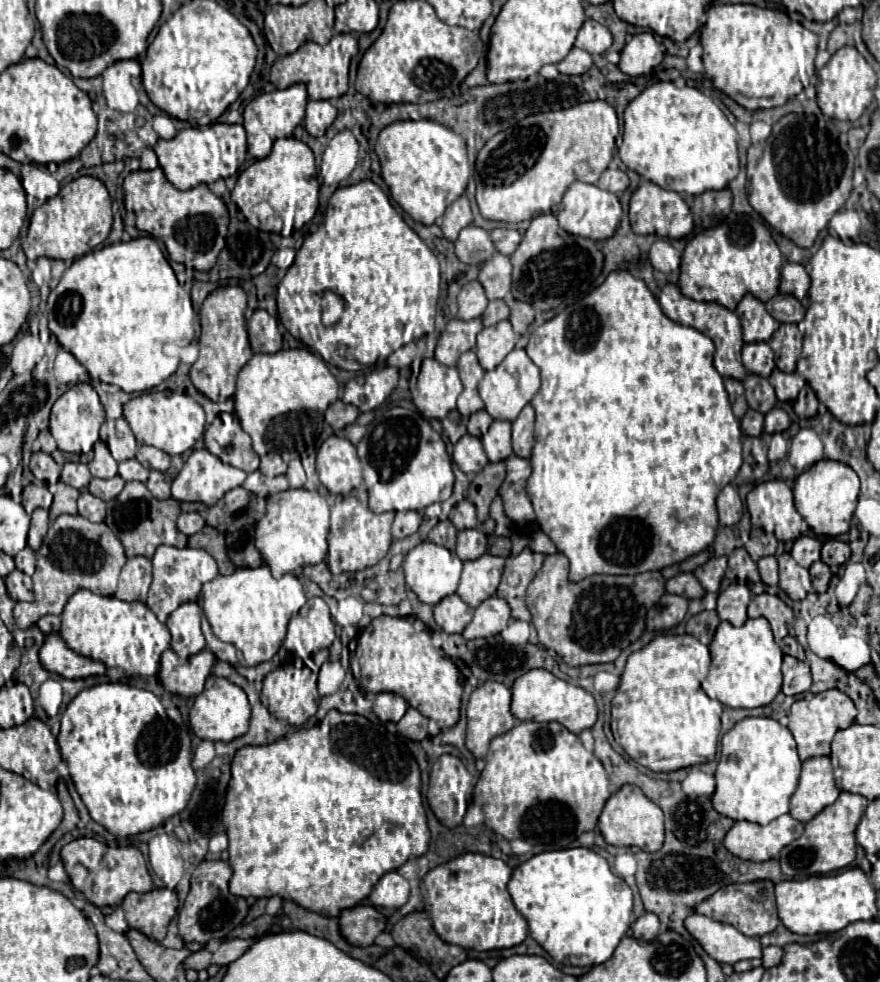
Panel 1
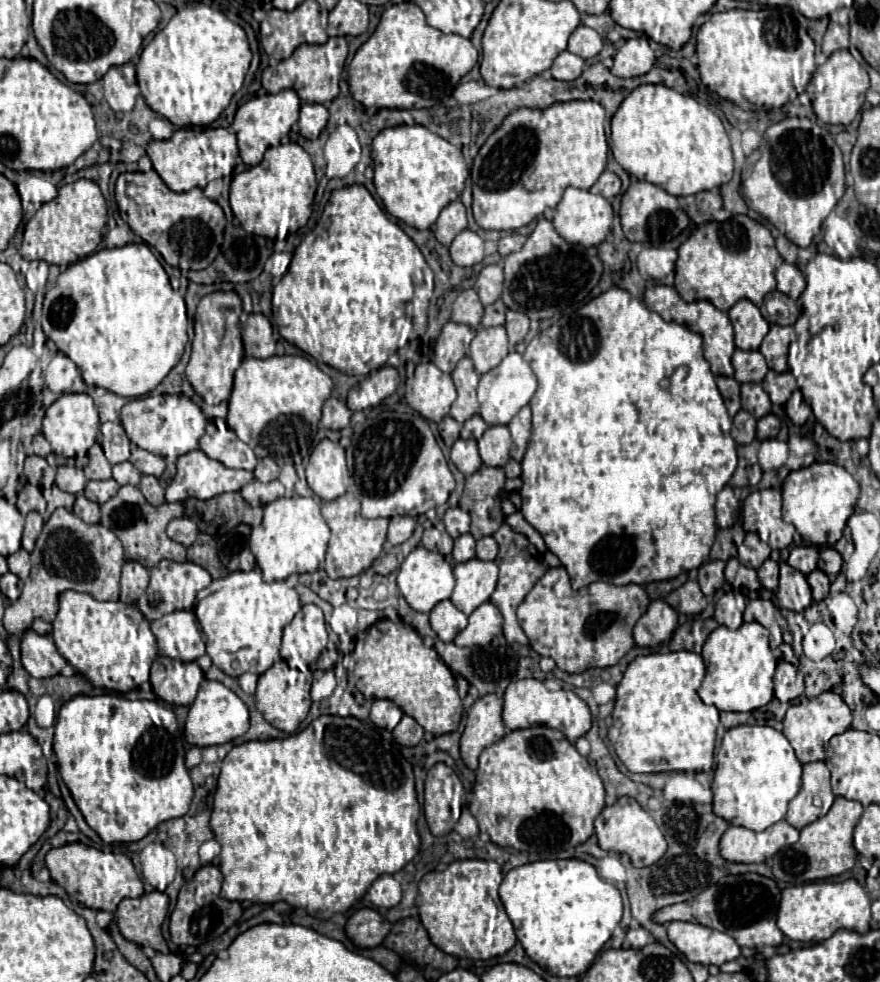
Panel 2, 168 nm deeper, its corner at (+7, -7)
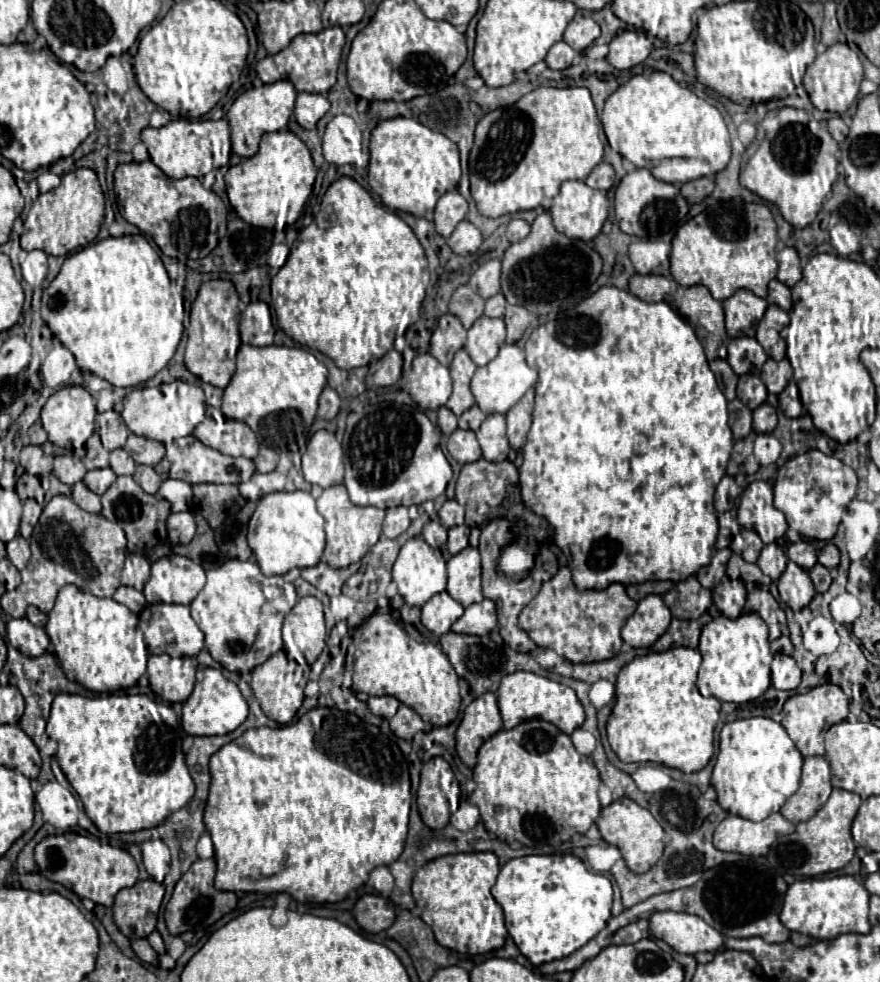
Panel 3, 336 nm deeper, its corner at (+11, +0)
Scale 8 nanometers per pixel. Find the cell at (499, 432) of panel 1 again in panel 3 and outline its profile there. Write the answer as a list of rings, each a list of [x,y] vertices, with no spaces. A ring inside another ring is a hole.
[[[489,415],[477,431],[477,441],[487,461],[505,461],[509,453],[509,443],[505,435],[505,415]]]

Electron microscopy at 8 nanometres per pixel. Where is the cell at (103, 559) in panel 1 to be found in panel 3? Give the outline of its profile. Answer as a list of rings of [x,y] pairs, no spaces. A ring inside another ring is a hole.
[[[55,495],[45,505],[39,523],[33,529],[29,541],[31,559],[21,571],[21,585],[13,591],[7,591],[1,599],[3,613],[13,619],[25,617],[25,609],[29,605],[49,613],[53,609],[57,591],[67,583],[73,583],[97,597],[111,597],[121,585],[121,569],[127,555],[125,543],[125,533],[117,523],[83,511],[65,495]]]

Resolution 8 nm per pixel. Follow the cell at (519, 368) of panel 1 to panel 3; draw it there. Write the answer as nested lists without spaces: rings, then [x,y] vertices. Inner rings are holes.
[[[503,345],[493,361],[489,361],[487,365],[475,371],[471,379],[471,391],[475,395],[479,409],[485,415],[507,413],[525,395],[525,391],[535,385],[535,381],[537,381],[537,371],[525,363],[523,349],[519,349],[517,345]]]

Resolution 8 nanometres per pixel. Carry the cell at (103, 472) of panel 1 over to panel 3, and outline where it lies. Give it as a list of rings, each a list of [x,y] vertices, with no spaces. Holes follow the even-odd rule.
[[[93,433],[87,441],[87,455],[83,459],[83,465],[87,469],[103,469],[109,465],[109,451],[103,449],[97,433]]]

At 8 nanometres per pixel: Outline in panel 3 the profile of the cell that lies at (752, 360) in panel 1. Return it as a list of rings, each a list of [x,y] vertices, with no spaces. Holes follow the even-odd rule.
[[[739,337],[739,339],[731,339],[729,343],[727,361],[737,375],[745,375],[745,373],[759,375],[763,363],[767,361],[767,355],[763,347],[757,343],[757,339]]]

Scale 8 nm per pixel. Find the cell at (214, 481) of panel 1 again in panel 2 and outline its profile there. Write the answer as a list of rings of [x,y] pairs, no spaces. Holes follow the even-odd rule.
[[[193,450],[187,452],[185,456],[177,458],[177,476],[173,478],[173,482],[167,486],[165,490],[165,498],[167,502],[177,502],[177,500],[187,500],[187,498],[199,498],[199,500],[209,500],[213,496],[219,496],[223,492],[237,492],[241,490],[245,484],[253,482],[255,476],[249,470],[233,470],[223,466],[217,460],[211,460],[209,456],[205,456],[205,452],[201,450]]]

